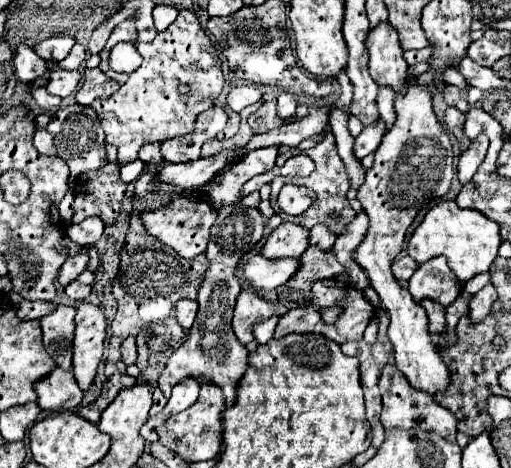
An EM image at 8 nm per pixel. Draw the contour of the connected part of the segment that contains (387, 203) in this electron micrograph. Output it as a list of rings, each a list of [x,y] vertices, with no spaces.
[[[414,76],[410,78],[408,92],[404,96],[396,94],[394,108],[398,118],[392,130],[384,134],[382,144],[374,154],[374,166],[366,172],[366,182],[358,190],[358,200],[370,218],[370,226],[352,258],[364,270],[370,286],[376,290],[384,310],[390,316],[388,336],[394,346],[396,366],[400,366],[416,390],[436,396],[450,386],[450,370],[440,358],[440,348],[428,332],[426,310],[412,300],[400,282],[396,282],[390,266],[402,252],[406,232],[416,214],[430,200],[448,194],[454,176],[454,154],[450,136],[432,110],[432,94],[428,88],[418,86]]]

